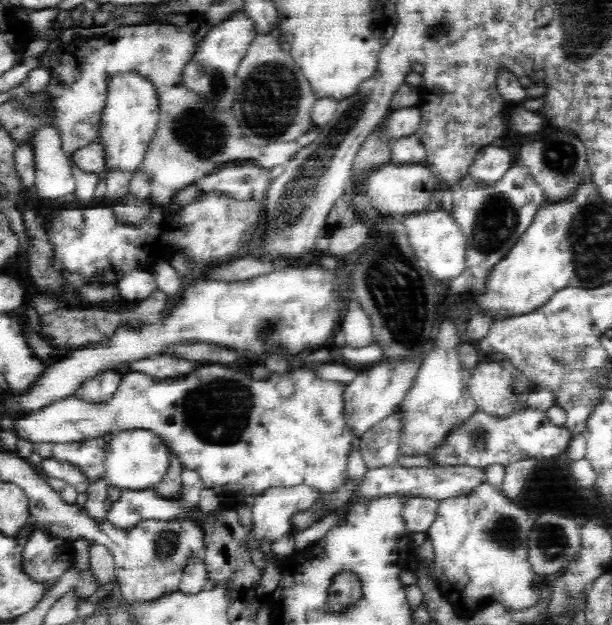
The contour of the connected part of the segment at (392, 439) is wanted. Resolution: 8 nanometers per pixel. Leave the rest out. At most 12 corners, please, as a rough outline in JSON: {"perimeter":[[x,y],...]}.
{"perimeter":[[397,414],[360,437],[367,468],[397,461]]}

